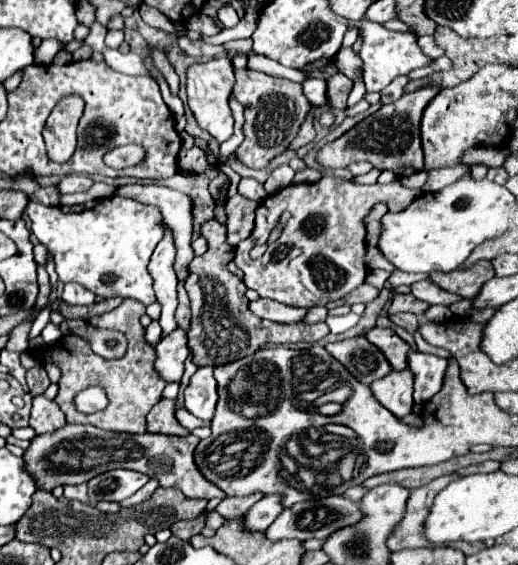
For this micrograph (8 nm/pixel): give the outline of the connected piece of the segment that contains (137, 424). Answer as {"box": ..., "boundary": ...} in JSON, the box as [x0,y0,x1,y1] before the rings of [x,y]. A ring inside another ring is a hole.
{"box":[35,297,165,433],"boundary":[[[129,297],[117,309],[89,319],[91,325],[109,327],[109,329],[121,331],[127,337],[127,341],[129,341],[127,353],[121,359],[109,359],[109,361],[105,359],[103,363],[99,363],[101,359],[91,351],[89,341],[79,335],[73,335],[73,333],[65,335],[55,345],[35,349],[35,357],[41,363],[55,363],[61,369],[59,391],[54,400],[57,405],[61,405],[61,411],[65,413],[67,423],[97,425],[99,429],[119,431],[119,433],[145,433],[145,417],[153,409],[153,405],[157,405],[161,401],[161,391],[163,391],[165,383],[161,381],[161,377],[153,369],[153,345],[149,345],[145,341],[145,337],[143,337],[145,329],[139,321],[143,313],[145,313],[145,305],[141,301]],[[91,385],[99,385],[101,389],[105,389],[109,405],[105,407],[105,411],[97,411],[91,415],[85,415],[81,411],[77,413],[75,411],[77,407],[73,405],[75,395],[81,389],[87,389]]]}

